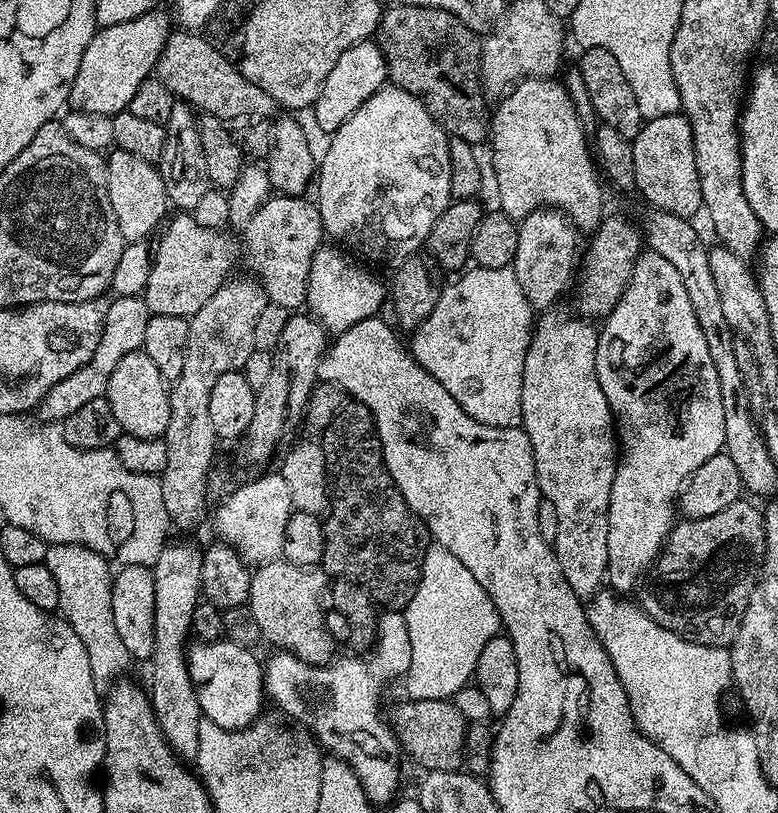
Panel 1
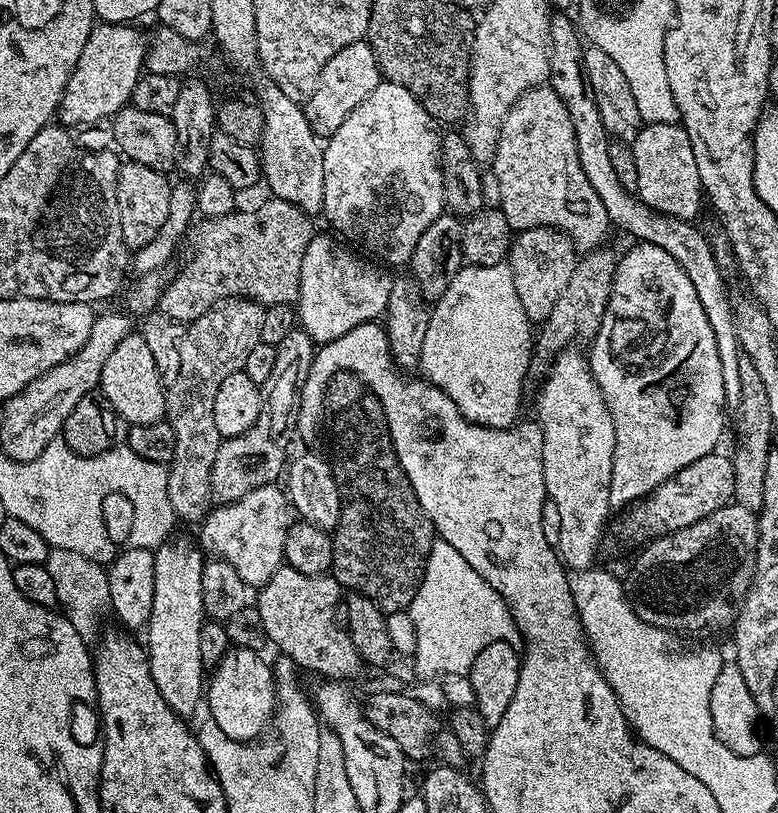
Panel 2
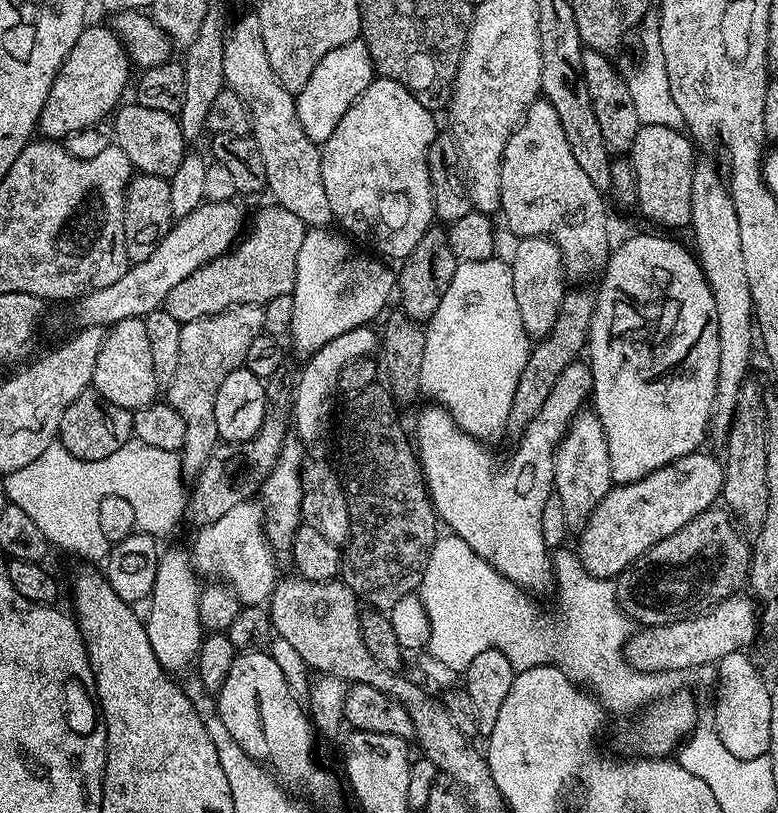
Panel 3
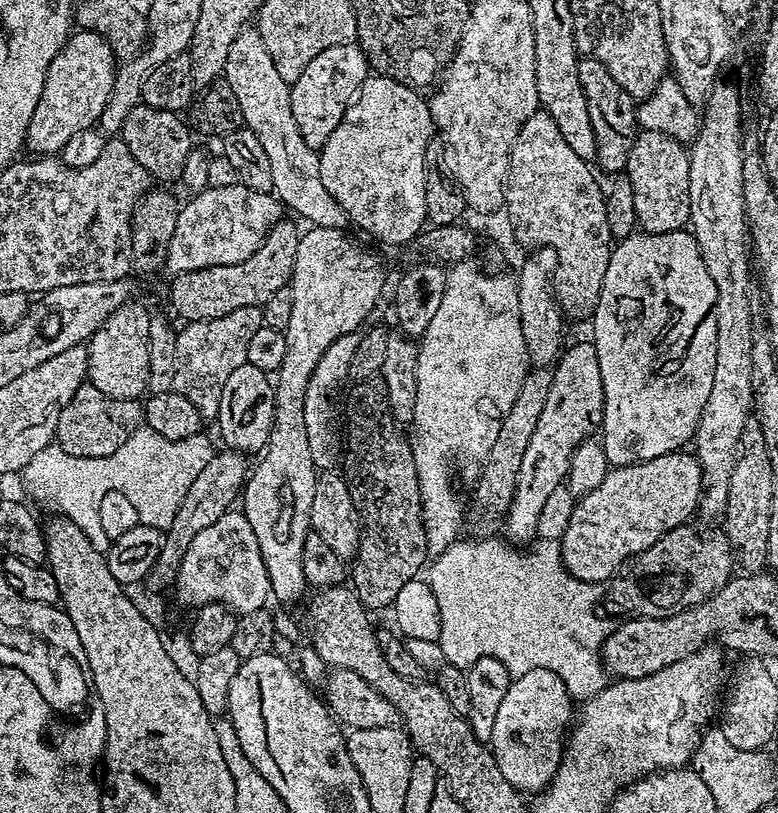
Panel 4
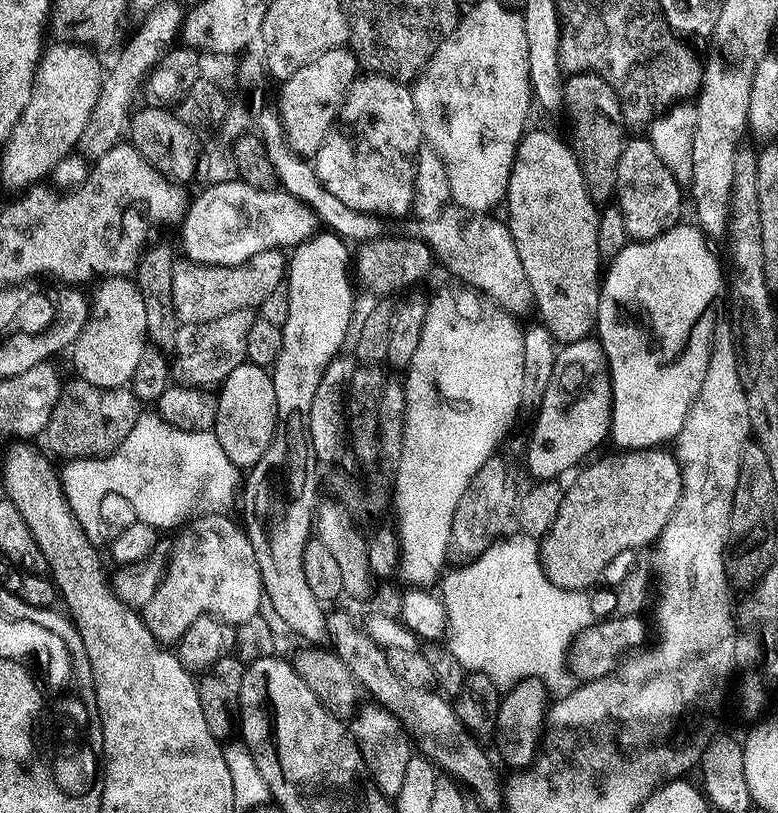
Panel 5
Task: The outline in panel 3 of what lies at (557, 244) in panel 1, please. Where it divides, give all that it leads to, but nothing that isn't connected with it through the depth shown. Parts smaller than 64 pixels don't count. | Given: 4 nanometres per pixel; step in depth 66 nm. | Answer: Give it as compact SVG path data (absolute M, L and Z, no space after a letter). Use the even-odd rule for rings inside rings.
M525 236L510 255L512 277L514 278L514 298L518 302L518 314L522 317L522 326L529 337L543 338L550 334L554 318L558 318L558 306L566 291L566 273L564 259L558 246L546 236Z

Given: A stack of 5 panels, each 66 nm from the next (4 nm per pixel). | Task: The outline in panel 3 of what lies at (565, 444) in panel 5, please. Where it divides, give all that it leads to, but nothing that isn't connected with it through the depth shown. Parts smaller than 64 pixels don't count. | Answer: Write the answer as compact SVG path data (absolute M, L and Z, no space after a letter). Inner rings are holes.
M577 358L558 374L556 389L546 398L538 418L523 429L524 437L505 468L499 468L484 449L487 447L463 432L445 408L427 406L416 416L414 451L439 523L443 527L445 524L451 535L462 538L474 554L497 568L507 580L532 594L554 584L554 560L542 538L542 510L554 494L556 448L591 394L592 369Z

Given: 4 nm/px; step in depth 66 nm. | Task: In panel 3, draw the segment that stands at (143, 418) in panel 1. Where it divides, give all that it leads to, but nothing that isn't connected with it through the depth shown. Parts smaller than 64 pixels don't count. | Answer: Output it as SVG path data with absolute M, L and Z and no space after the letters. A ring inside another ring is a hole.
M126 318L105 331L98 362L94 362L92 388L102 398L129 410L145 408L157 399L158 385L154 378L154 361L150 355L150 337L141 318Z

